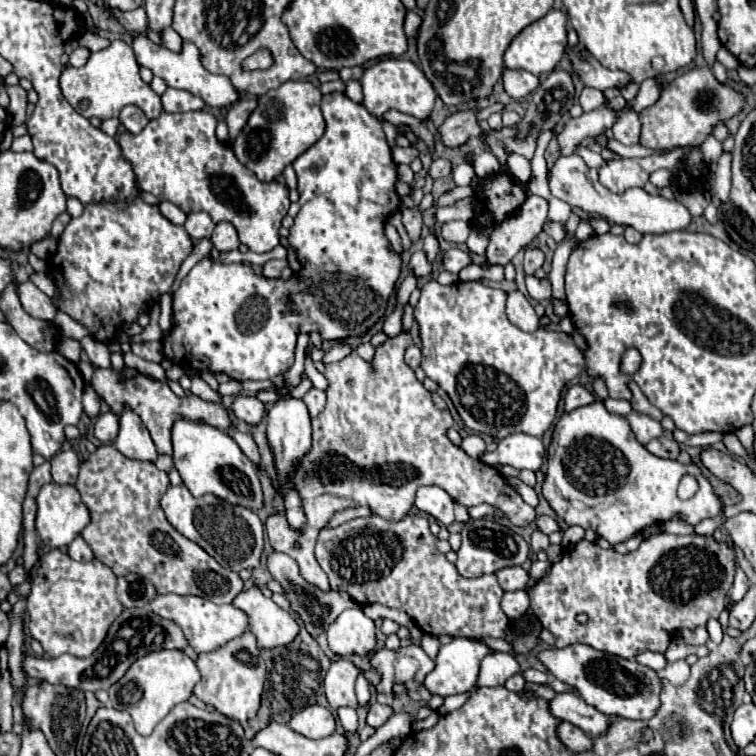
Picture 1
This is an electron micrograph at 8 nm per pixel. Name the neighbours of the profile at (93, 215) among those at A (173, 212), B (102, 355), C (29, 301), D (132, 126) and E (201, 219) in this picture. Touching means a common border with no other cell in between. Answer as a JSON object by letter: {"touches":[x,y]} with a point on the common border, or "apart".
{"A":{"touches":[167,218]},"B":{"touches":[97,339]},"C":{"touches":[53,304]},"D":"apart","E":{"touches":[188,233]}}

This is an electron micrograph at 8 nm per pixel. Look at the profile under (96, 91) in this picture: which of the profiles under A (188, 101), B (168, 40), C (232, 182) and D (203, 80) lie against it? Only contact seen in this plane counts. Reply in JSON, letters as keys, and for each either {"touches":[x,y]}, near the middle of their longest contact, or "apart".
{"A":{"touches":[161,104]},"B":"apart","C":{"touches":[156,117]},"D":{"touches":[135,55]}}

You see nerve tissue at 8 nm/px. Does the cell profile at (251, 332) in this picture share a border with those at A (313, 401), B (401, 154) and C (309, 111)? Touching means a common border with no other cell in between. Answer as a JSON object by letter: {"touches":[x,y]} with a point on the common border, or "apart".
{"A":"apart","B":{"touches":[392,157]},"C":{"touches":[320,137]}}

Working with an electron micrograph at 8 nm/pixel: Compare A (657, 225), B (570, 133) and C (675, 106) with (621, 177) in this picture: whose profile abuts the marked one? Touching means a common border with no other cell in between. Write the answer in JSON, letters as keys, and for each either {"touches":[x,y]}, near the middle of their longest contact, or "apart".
{"A":{"touches":[613,191]},"B":"apart","C":{"touches":[680,146]}}

